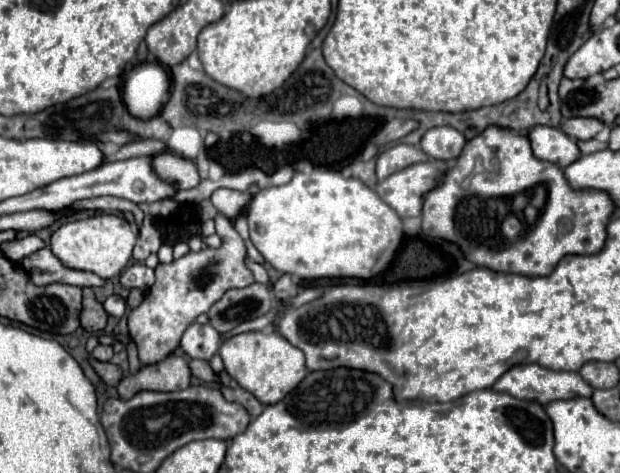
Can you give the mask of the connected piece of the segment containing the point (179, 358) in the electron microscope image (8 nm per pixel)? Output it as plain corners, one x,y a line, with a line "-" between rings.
170,354
156,364
142,366
134,376
124,378
118,384
120,398
132,398
140,390
174,392
190,386
190,368
184,354

